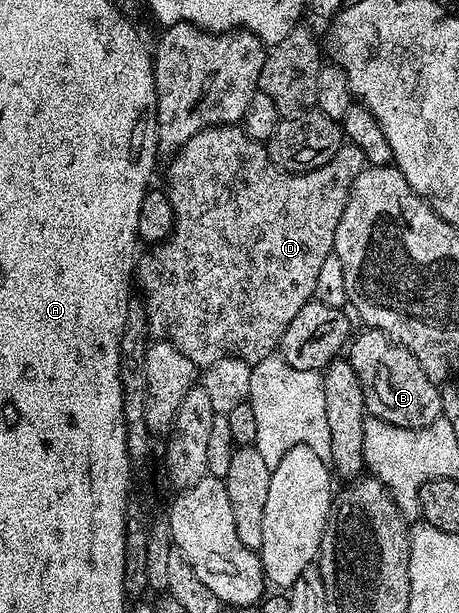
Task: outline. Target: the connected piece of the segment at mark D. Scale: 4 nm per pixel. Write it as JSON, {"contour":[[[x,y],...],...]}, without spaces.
{"contour":[[[219,124],[216,128],[207,128],[194,134],[194,138],[183,144],[169,160],[172,161],[168,164],[166,191],[170,206],[174,206],[174,226],[171,234],[161,244],[151,245],[147,249],[148,253],[145,256],[143,253],[137,259],[134,273],[135,283],[140,283],[140,288],[144,291],[142,307],[148,319],[149,333],[156,340],[167,340],[175,348],[182,350],[182,354],[186,354],[186,358],[190,358],[190,362],[197,366],[207,366],[227,356],[244,360],[250,365],[257,364],[259,360],[265,360],[277,351],[288,324],[315,297],[318,270],[322,270],[322,262],[326,262],[326,258],[333,255],[334,234],[338,230],[342,210],[346,208],[352,183],[366,166],[362,150],[345,142],[341,144],[338,154],[334,154],[334,158],[326,162],[326,166],[315,168],[313,172],[283,172],[278,166],[274,166],[274,162],[270,162],[267,147],[259,140],[250,139],[244,133],[243,127]]]}

